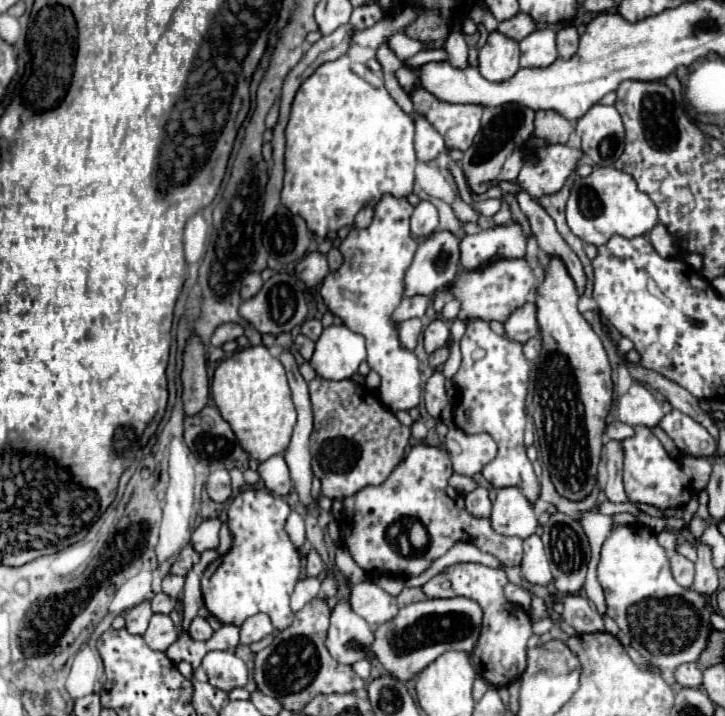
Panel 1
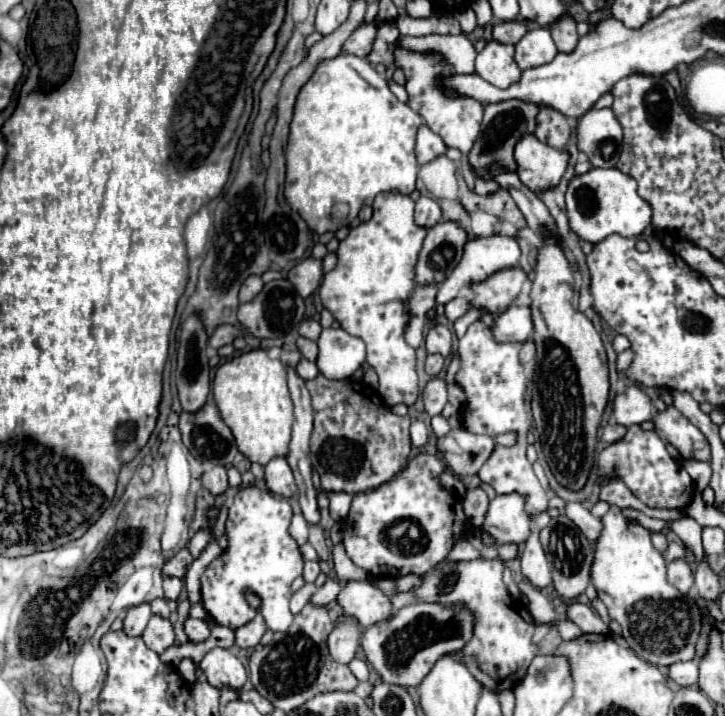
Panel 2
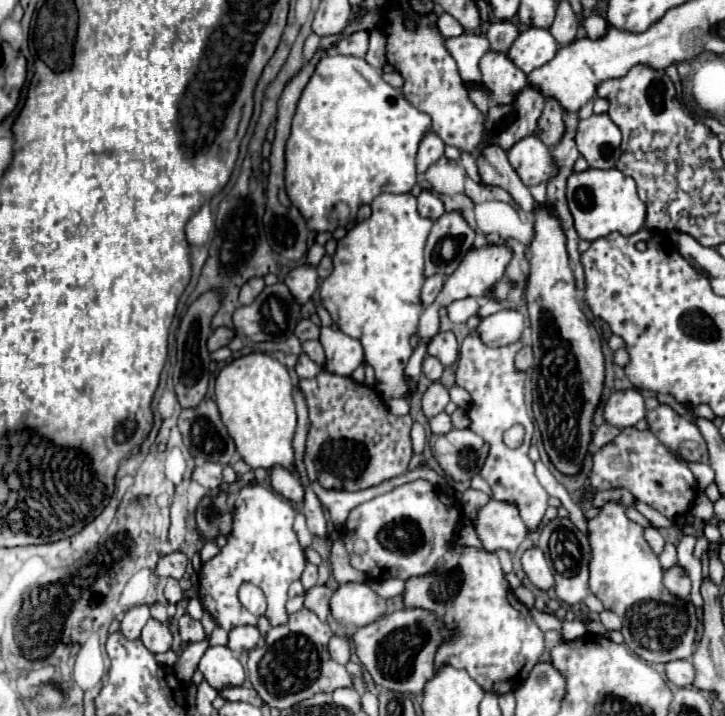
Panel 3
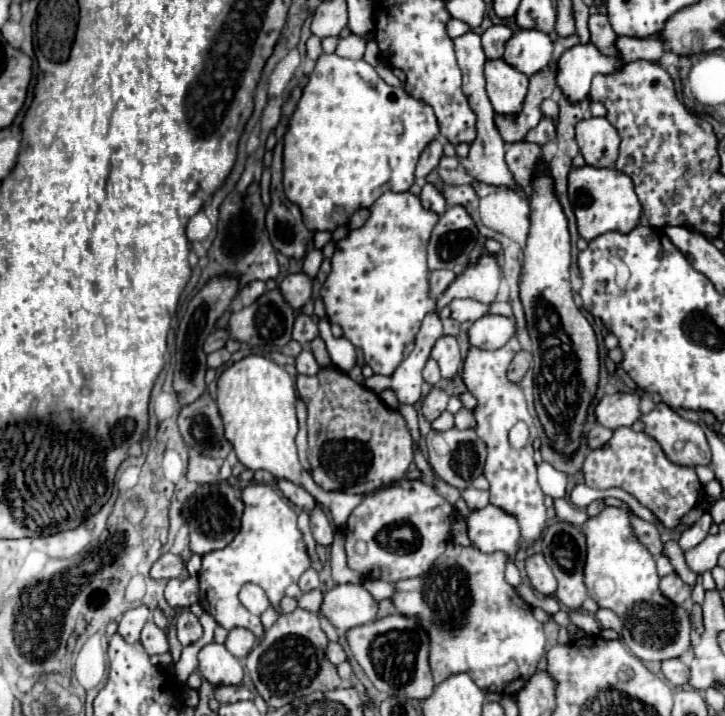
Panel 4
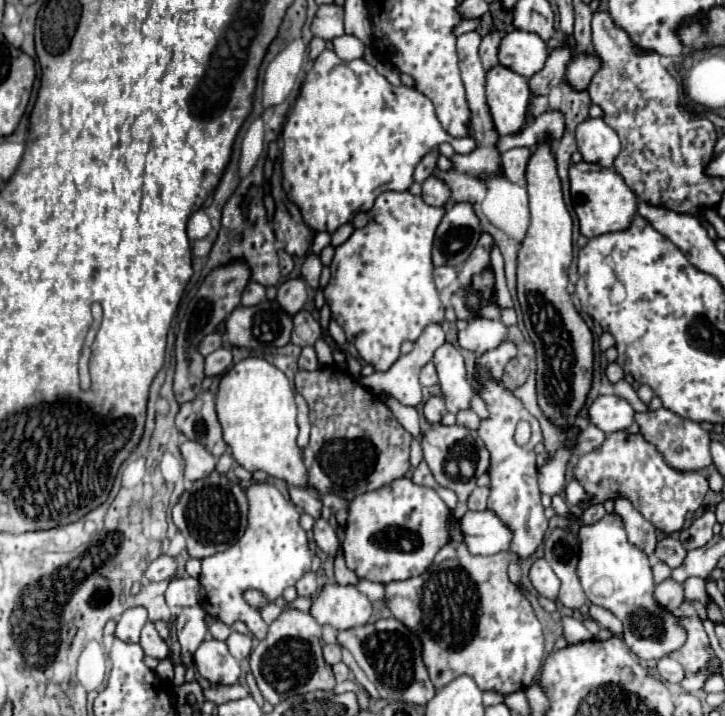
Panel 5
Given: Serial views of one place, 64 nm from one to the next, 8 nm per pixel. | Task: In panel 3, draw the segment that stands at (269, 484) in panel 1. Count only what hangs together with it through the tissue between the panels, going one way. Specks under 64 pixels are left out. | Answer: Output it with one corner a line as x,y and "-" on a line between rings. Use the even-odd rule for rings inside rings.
272,466
270,468
270,484
272,484
272,490
282,494
284,498
292,500
292,502
302,502
304,498
304,488
300,484
300,480
288,472
284,466

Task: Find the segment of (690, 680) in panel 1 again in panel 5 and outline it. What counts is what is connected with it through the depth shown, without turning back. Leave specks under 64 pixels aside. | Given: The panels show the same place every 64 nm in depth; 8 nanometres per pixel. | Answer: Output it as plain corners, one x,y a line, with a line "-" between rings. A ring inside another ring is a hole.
666,656
666,658
658,660
658,674
666,682
674,682
674,684
678,684
678,682
682,682
686,678
682,664
676,658
672,658
672,656

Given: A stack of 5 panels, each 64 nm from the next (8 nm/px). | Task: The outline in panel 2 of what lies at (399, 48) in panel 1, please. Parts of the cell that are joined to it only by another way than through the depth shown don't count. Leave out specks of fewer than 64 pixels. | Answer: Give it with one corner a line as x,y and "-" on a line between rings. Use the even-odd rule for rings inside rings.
430,34
430,36
398,36
396,44
400,48
408,48
408,52
426,52
426,50
436,50
440,52
448,64
452,64
452,70
458,74
472,74
474,72
474,58
476,50
474,44
466,38
466,34

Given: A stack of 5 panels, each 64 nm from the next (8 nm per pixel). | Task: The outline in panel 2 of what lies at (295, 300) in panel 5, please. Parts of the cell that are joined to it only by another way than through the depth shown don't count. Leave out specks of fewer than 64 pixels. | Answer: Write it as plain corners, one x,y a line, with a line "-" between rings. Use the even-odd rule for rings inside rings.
304,258
302,262
298,262
290,272
288,278
292,280
292,284
296,286
298,294
302,298
308,298
320,284
324,272
322,272
322,260
316,258

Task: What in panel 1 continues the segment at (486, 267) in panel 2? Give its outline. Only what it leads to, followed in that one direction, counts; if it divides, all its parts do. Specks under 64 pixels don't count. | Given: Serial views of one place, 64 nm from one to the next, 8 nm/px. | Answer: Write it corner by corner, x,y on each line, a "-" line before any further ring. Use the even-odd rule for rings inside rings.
518,222
506,226
490,226
478,234
466,234
460,240
460,264
464,270
484,266
496,256
522,258
526,254
526,234

